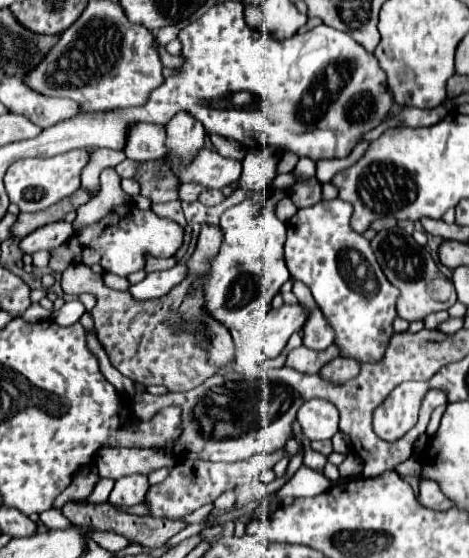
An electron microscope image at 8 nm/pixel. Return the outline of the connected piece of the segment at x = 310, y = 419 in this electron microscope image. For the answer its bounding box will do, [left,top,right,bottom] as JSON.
[298,398,338,440]

